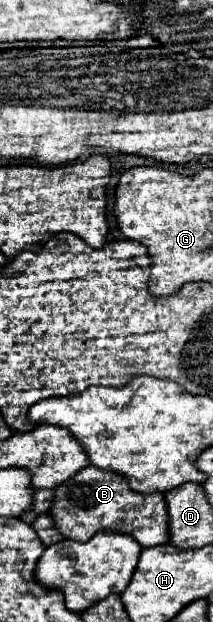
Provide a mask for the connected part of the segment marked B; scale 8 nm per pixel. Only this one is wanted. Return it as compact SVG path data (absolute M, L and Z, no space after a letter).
M86 466L74 478L62 482L62 486L52 488L54 500L50 516L56 530L64 538L86 542L96 532L122 532L140 542L140 546L158 546L168 542L168 522L166 522L166 502L162 494L138 494L128 488L124 476L100 470L96 466Z

